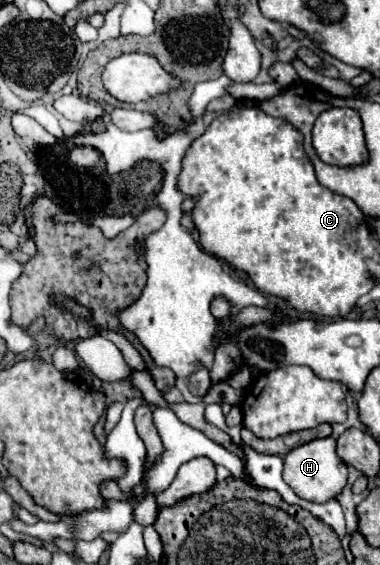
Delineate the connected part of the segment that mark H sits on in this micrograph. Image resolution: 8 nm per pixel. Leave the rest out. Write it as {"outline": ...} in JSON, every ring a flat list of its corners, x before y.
{"outline":[[332,437,304,443,292,449,284,457,284,481,294,489,296,495,300,495,302,499,314,501,314,503,326,503,338,497,342,489,346,487,346,477,348,477,348,469,344,461,336,455,336,439]]}

